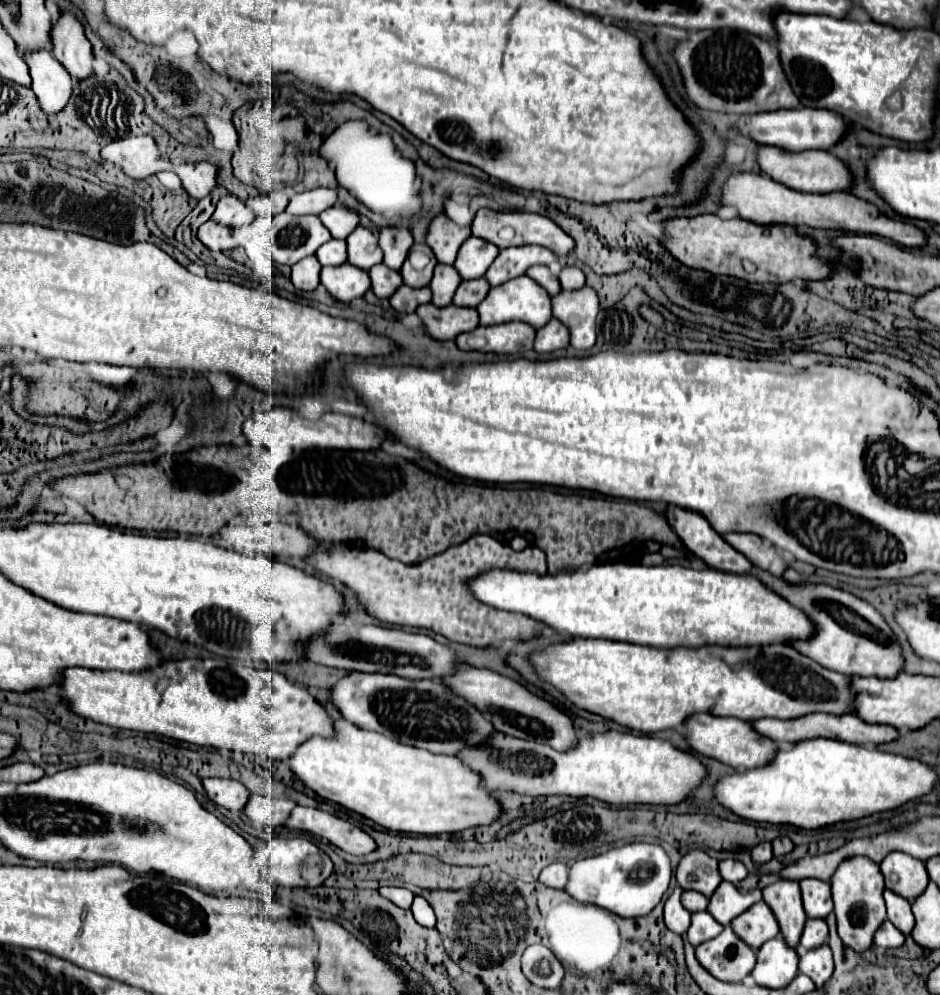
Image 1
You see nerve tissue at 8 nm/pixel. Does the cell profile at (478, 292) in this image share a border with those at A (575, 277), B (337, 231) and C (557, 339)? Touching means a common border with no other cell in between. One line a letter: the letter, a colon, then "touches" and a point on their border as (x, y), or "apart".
A: apart
B: apart
C: apart

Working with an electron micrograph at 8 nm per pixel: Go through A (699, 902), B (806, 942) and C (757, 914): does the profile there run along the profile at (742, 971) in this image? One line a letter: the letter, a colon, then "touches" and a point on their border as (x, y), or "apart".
A: apart
B: apart
C: touches (741, 938)

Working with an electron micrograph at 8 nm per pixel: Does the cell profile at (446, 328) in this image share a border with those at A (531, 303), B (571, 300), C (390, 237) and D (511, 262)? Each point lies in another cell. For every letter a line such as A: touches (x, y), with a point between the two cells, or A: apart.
A: touches (478, 315)
B: apart
C: apart
D: apart

